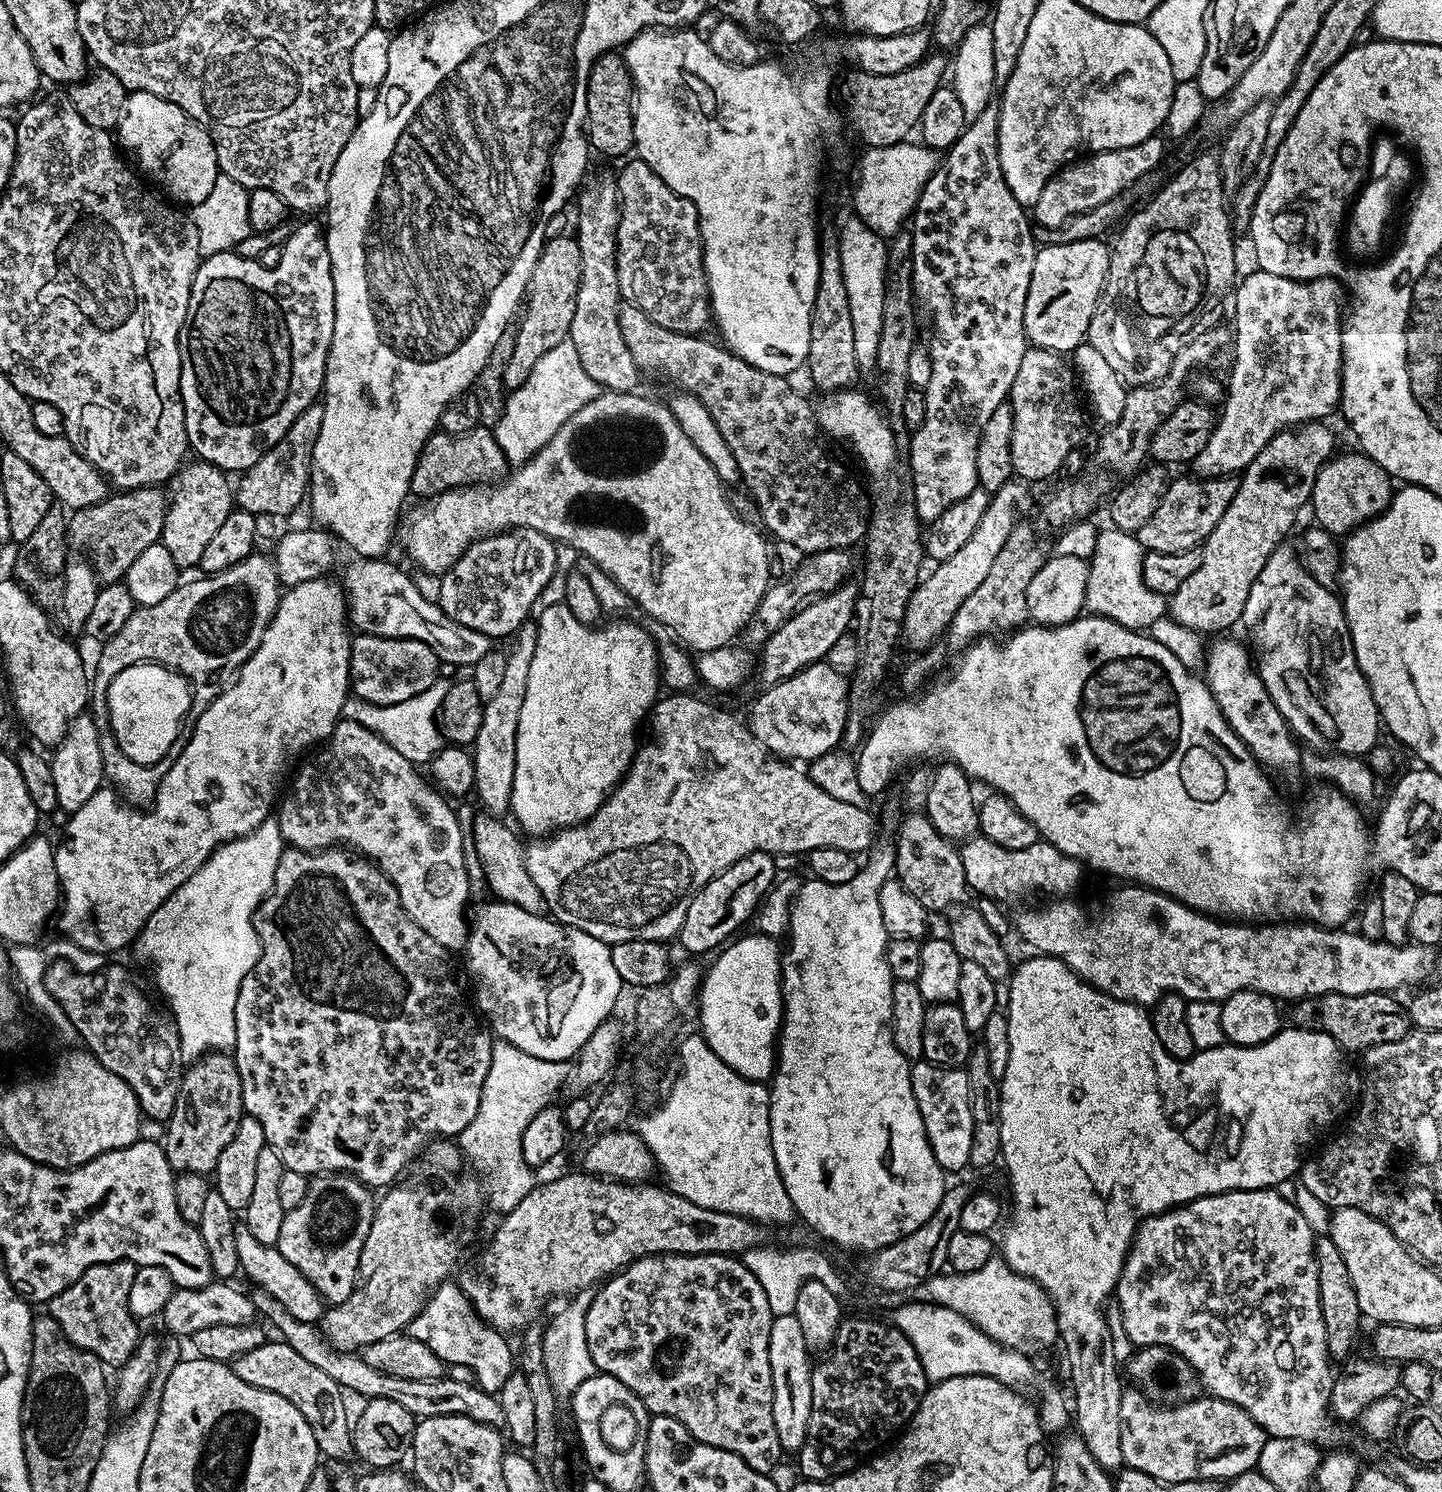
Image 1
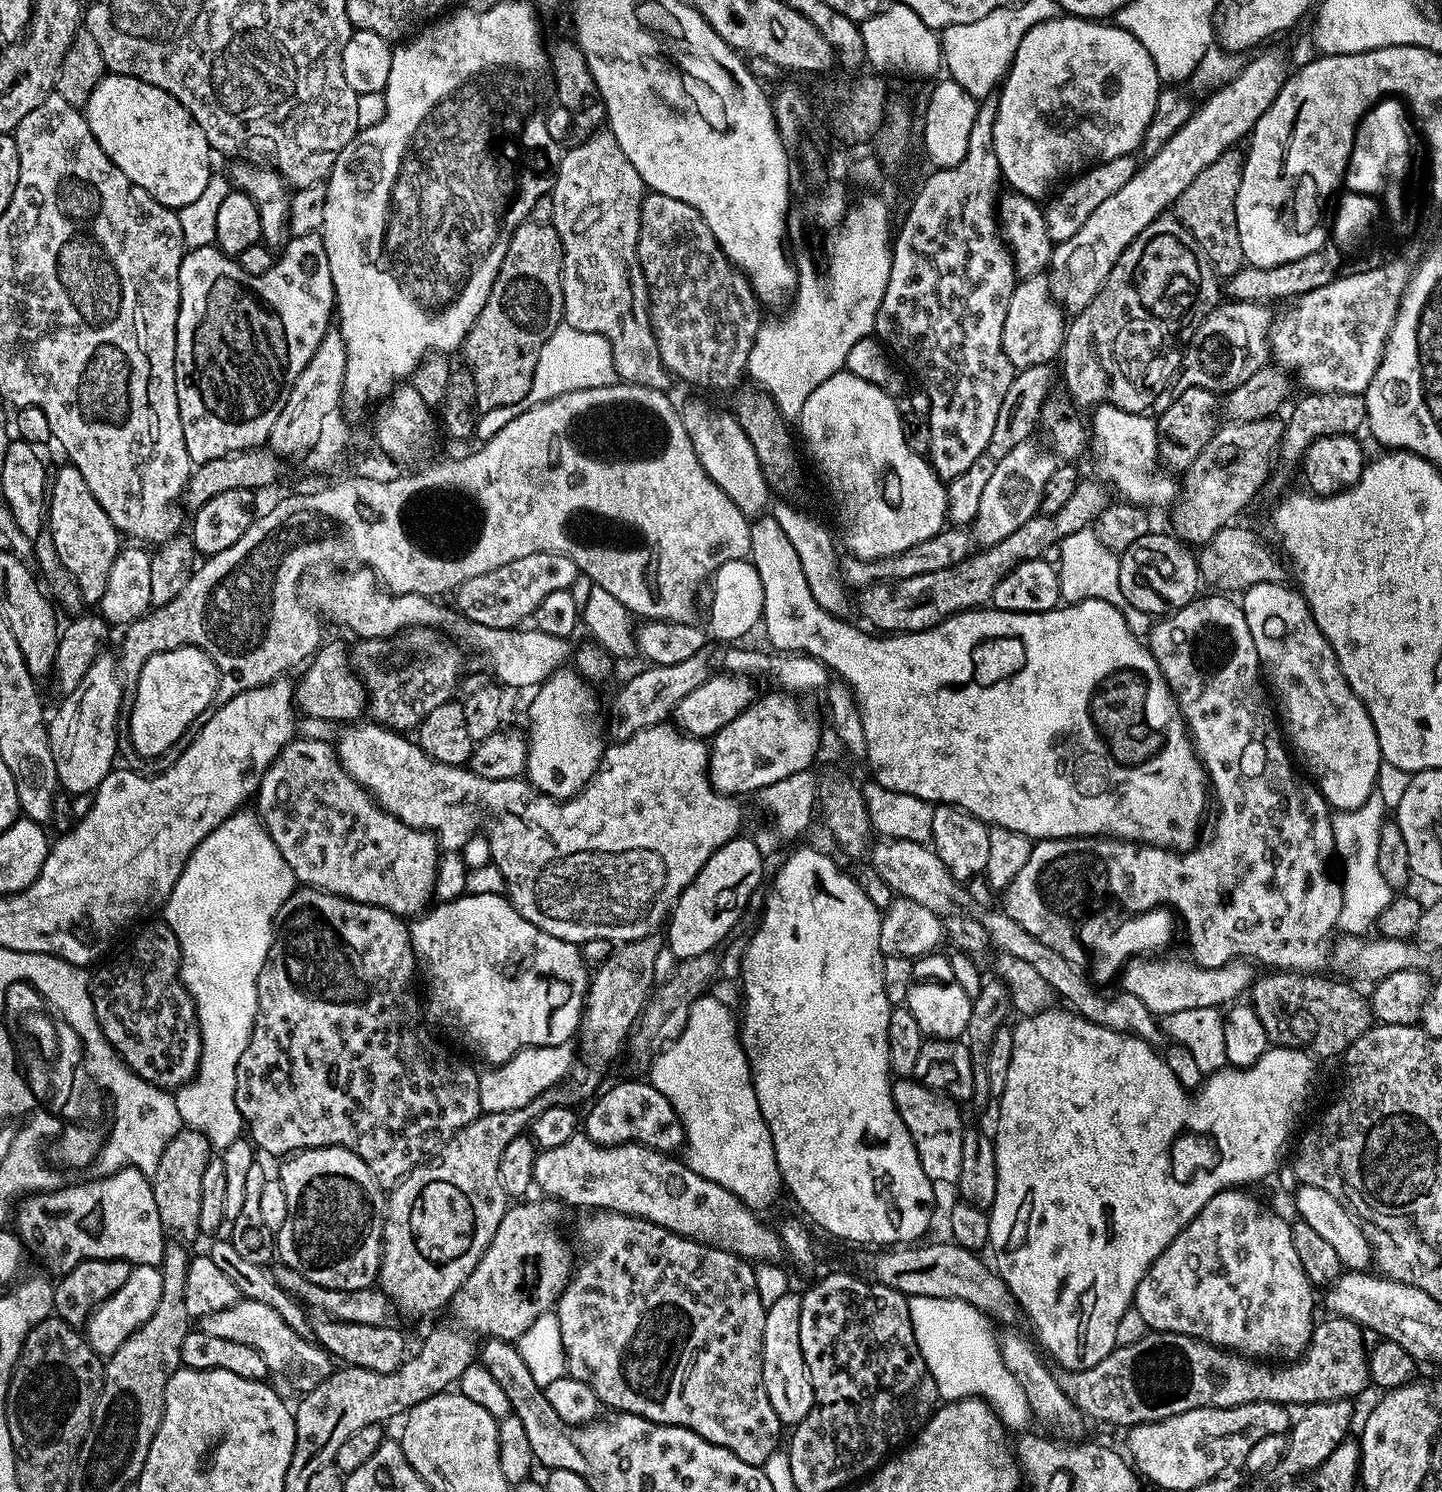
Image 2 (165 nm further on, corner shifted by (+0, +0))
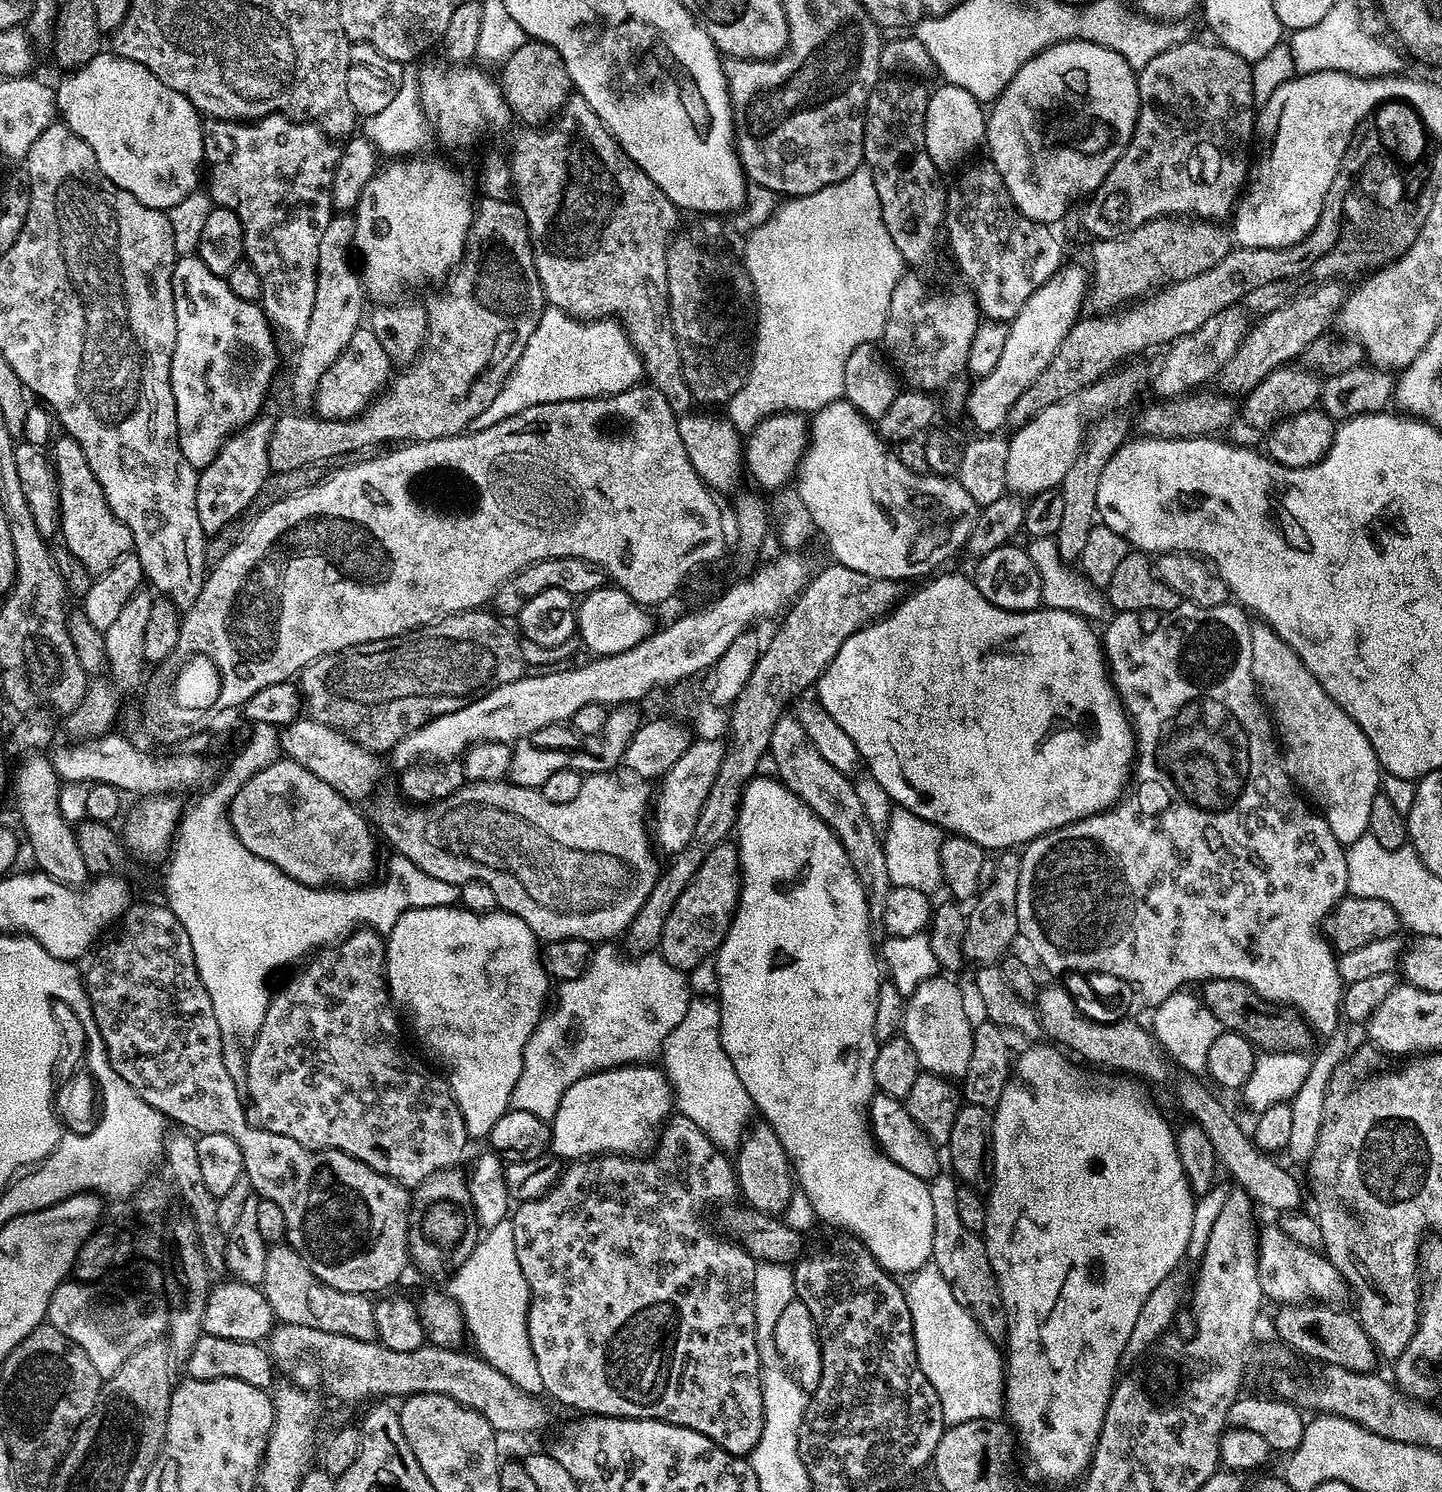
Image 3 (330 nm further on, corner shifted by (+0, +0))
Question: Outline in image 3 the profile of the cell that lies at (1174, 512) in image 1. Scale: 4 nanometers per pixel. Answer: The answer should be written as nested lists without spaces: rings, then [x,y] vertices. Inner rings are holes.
[[[1285,366],[1276,368],[1252,392],[1247,393],[1244,405],[1239,405],[1238,411],[1232,417],[1232,423],[1226,429],[1226,436],[1231,443],[1241,446],[1256,446],[1265,439],[1275,424],[1299,412],[1305,412],[1320,404],[1322,380],[1317,373],[1307,366]]]

